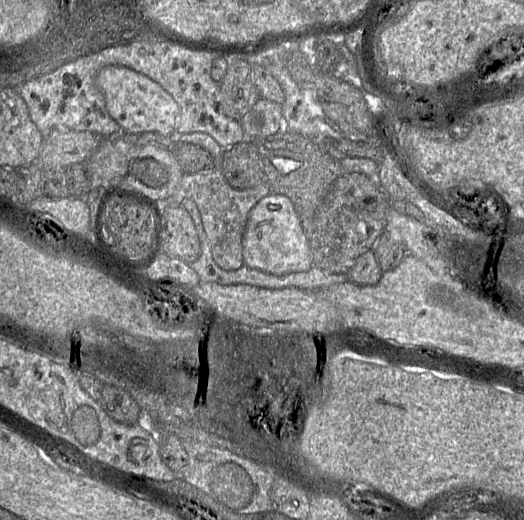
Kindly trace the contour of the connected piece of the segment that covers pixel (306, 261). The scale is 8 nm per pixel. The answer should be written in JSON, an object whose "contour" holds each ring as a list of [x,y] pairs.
{"contour":[[[270,193],[251,210],[242,237],[244,264],[272,275],[308,271],[313,254],[292,201],[285,195]]]}

